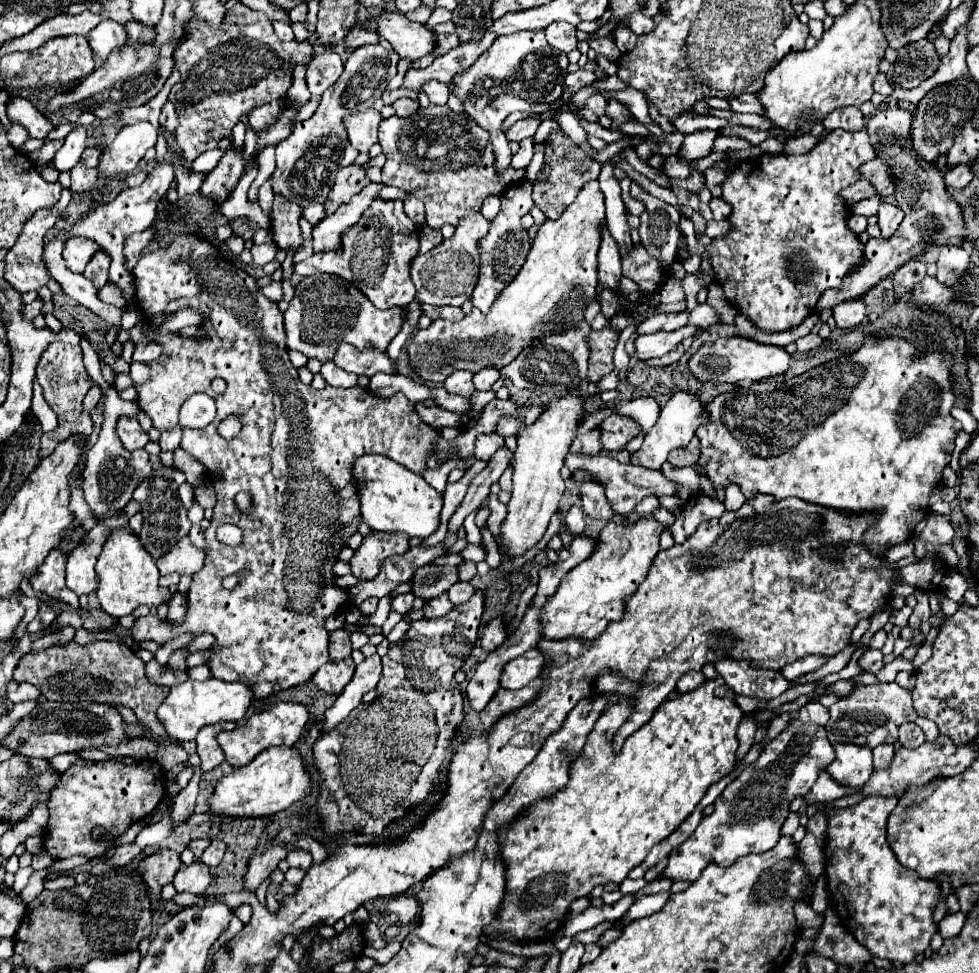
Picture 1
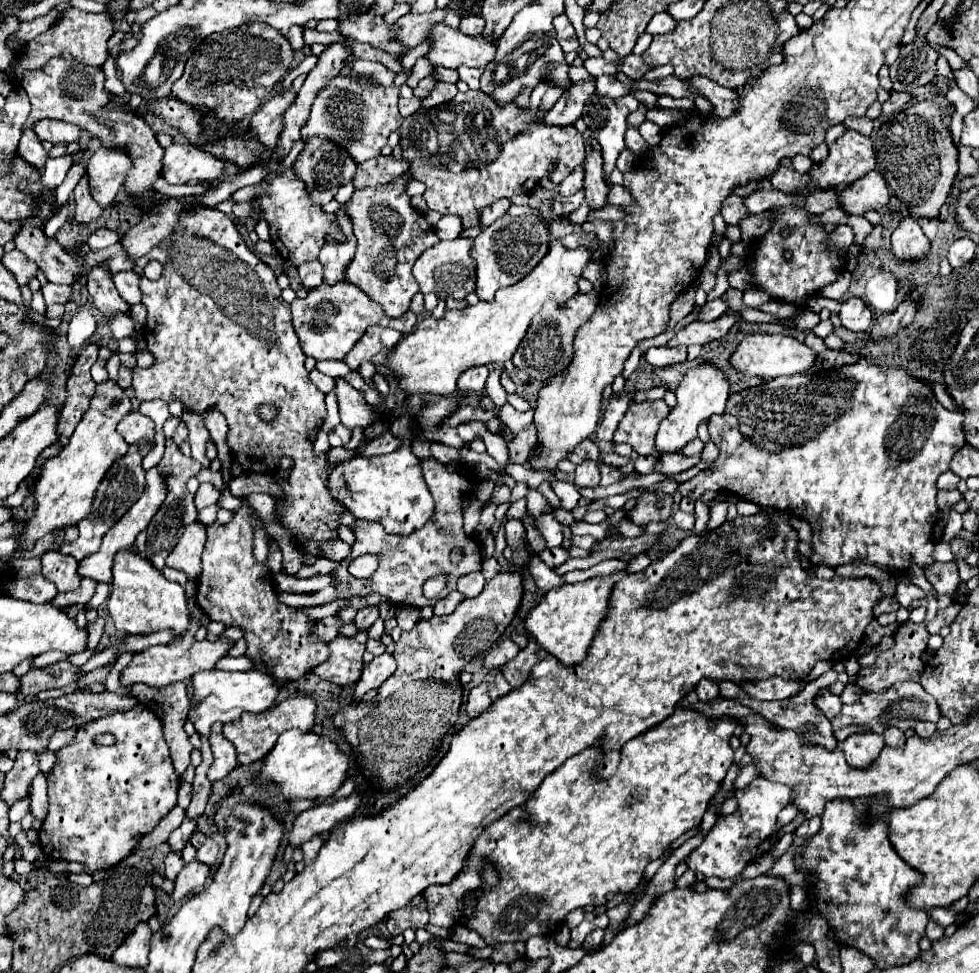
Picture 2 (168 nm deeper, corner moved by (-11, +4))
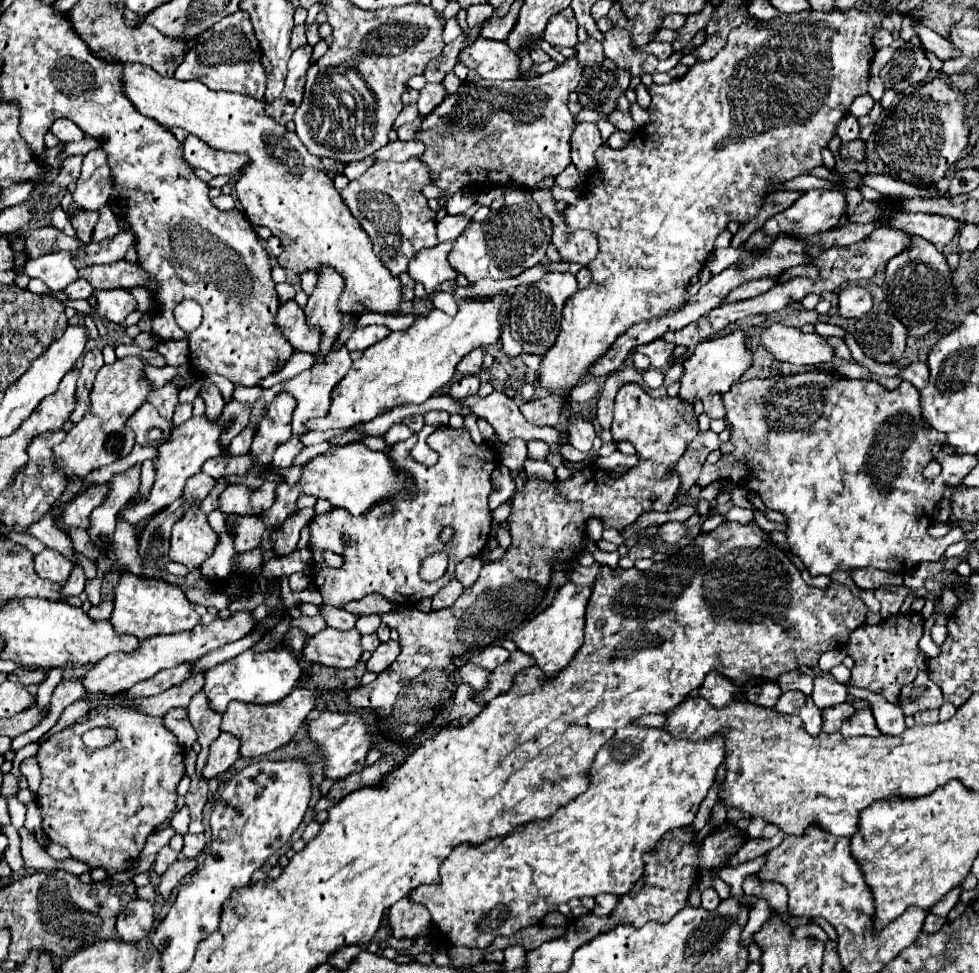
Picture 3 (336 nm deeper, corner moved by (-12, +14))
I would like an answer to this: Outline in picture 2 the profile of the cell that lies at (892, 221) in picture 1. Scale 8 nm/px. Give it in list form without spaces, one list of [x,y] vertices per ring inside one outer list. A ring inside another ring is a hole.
[[[913,218],[901,220],[901,224],[891,236],[891,244],[893,244],[891,252],[899,260],[911,260],[911,262],[923,260],[925,256],[929,256],[929,250],[931,250],[927,236],[923,234],[921,226]]]

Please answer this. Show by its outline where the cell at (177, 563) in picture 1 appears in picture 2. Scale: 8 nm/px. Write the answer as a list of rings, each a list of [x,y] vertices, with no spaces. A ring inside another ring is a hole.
[[[201,522],[189,524],[167,556],[167,566],[181,570],[187,574],[189,580],[197,580],[201,576],[201,554],[205,548],[205,526]]]

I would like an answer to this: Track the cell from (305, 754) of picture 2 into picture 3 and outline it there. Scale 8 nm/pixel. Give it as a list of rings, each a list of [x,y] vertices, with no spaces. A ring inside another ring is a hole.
[[[322,712],[316,720],[308,720],[306,730],[308,730],[308,738],[318,746],[318,750],[322,754],[324,778],[328,778],[328,780],[342,780],[342,778],[362,770],[366,754],[372,748],[372,742],[366,736],[364,722],[356,714]]]

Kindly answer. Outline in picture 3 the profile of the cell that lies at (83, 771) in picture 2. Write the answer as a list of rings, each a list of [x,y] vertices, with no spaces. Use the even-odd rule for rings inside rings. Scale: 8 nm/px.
[[[96,706],[72,726],[40,744],[38,762],[42,784],[36,794],[42,810],[42,830],[50,842],[70,850],[72,858],[90,868],[104,868],[108,874],[126,870],[126,860],[136,858],[146,838],[164,824],[176,810],[176,786],[184,776],[184,750],[176,736],[166,728],[164,716],[150,716],[134,706]],[[96,726],[116,728],[116,740],[98,750],[90,750],[82,742],[82,734]]]

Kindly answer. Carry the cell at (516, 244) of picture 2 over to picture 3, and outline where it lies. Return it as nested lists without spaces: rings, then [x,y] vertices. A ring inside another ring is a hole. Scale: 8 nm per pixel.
[[[528,192],[528,214],[522,214],[522,206],[518,206],[518,202],[514,204],[508,198],[504,206],[500,210],[492,210],[492,214],[484,222],[470,222],[464,232],[454,240],[448,258],[452,266],[456,266],[456,270],[468,278],[470,284],[482,278],[504,280],[518,276],[524,270],[542,262],[550,240],[552,222],[540,212]]]

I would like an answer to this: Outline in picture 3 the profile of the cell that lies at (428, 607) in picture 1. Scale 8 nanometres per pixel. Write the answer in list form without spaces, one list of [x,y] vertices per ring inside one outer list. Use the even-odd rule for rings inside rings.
[[[454,578],[448,586],[444,586],[444,588],[432,598],[432,610],[440,610],[440,608],[452,606],[452,604],[458,600],[458,596],[462,594],[462,590],[464,590],[464,586]]]

